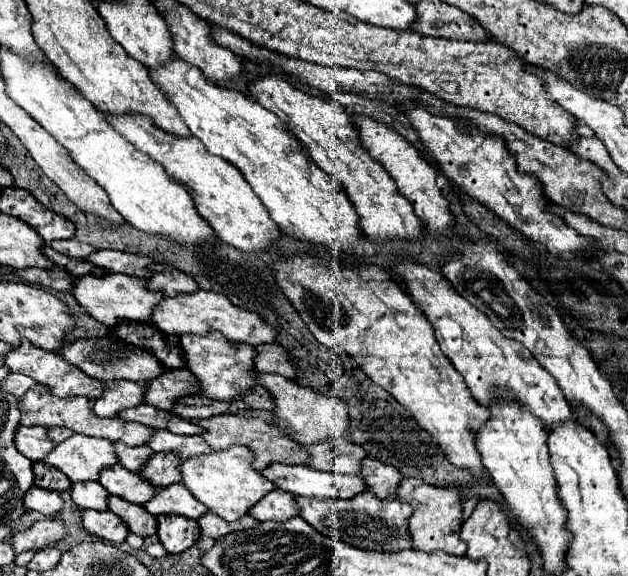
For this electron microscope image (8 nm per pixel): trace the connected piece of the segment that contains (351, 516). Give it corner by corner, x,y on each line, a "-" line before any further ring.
364,492
350,500
320,500
320,498
296,498
300,516
324,536
342,540
354,548
376,550
376,552
398,552
410,550
414,544
410,532
406,530
406,520
410,518
410,504
400,500
380,500
372,492

